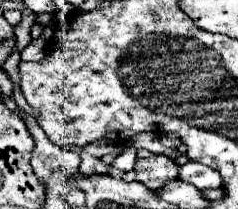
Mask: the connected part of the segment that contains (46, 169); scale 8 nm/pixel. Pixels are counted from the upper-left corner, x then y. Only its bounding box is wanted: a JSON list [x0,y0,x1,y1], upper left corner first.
[21,113,81,185]

